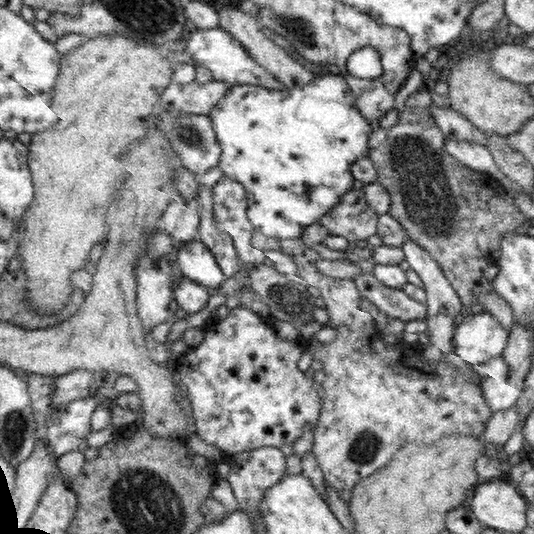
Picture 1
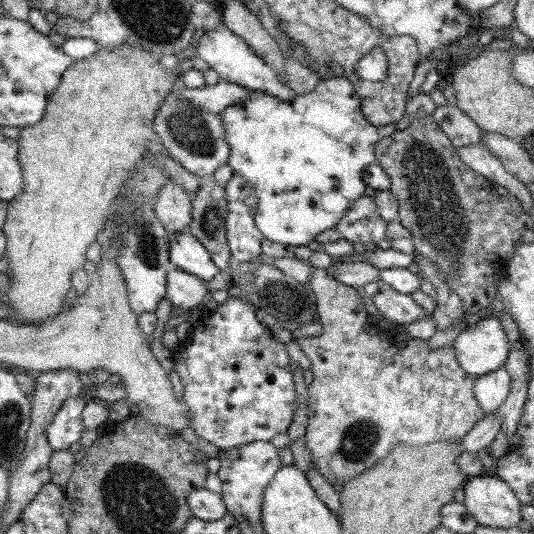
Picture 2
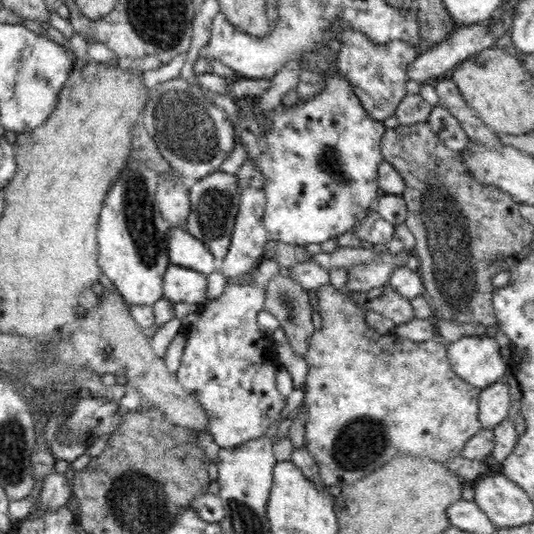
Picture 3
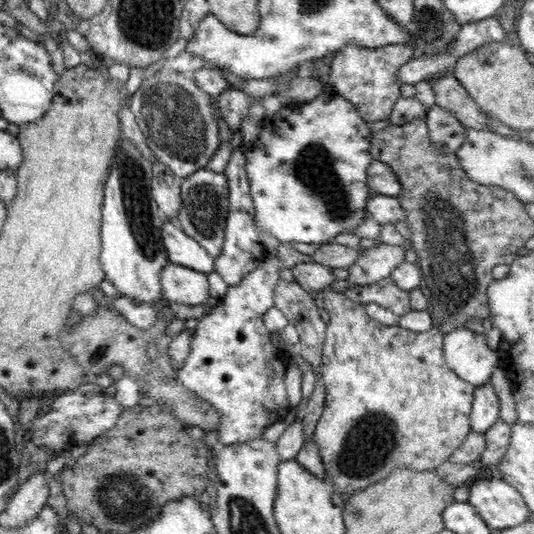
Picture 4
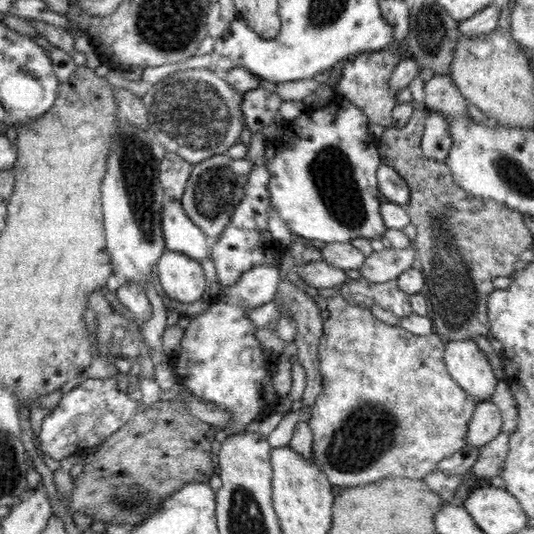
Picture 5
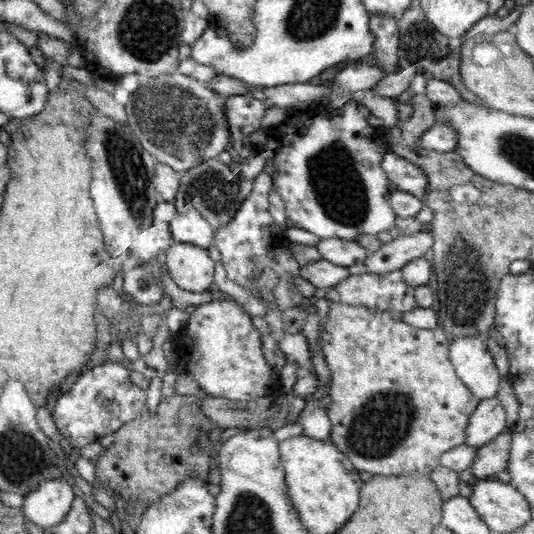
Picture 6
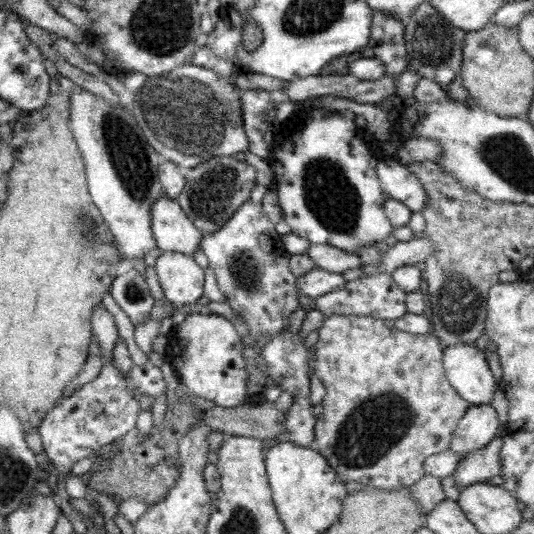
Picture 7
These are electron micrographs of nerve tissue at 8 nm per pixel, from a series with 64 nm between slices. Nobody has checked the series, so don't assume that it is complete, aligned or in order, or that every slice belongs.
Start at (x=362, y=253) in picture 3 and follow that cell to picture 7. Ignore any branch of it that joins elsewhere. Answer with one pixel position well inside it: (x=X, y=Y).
(x=325, y=257)

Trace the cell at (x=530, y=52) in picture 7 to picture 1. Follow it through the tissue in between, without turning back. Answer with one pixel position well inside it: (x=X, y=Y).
(x=530, y=4)

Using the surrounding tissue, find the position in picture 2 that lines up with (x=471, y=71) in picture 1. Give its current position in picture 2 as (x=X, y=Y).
(x=478, y=76)

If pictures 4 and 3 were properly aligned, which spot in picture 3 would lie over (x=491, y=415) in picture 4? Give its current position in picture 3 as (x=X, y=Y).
(x=496, y=419)

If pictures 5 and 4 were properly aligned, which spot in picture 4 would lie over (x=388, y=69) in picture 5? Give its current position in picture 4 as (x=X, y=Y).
(x=386, y=69)

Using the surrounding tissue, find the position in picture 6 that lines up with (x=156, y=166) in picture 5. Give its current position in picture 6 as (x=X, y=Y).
(x=148, y=175)

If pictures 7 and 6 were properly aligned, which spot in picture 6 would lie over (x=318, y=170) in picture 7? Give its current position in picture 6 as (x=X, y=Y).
(x=324, y=166)

